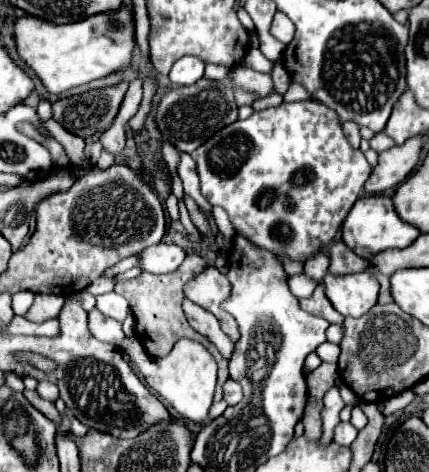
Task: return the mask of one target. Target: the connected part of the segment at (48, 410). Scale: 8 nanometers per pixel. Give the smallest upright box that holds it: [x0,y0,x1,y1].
[23,389,61,426]

